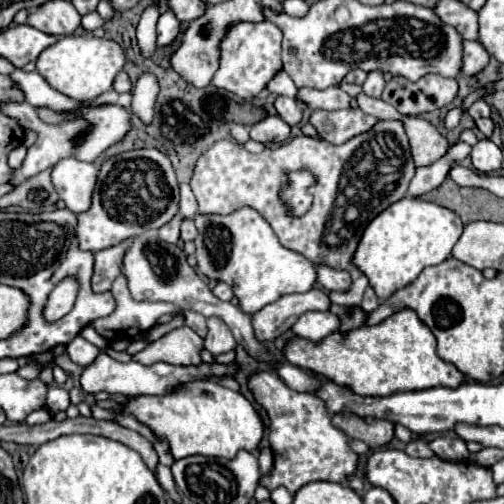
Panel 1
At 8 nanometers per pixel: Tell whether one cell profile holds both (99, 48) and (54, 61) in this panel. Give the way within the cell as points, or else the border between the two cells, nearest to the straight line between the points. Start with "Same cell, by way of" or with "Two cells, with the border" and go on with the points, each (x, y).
Same cell, by way of (76, 56)

